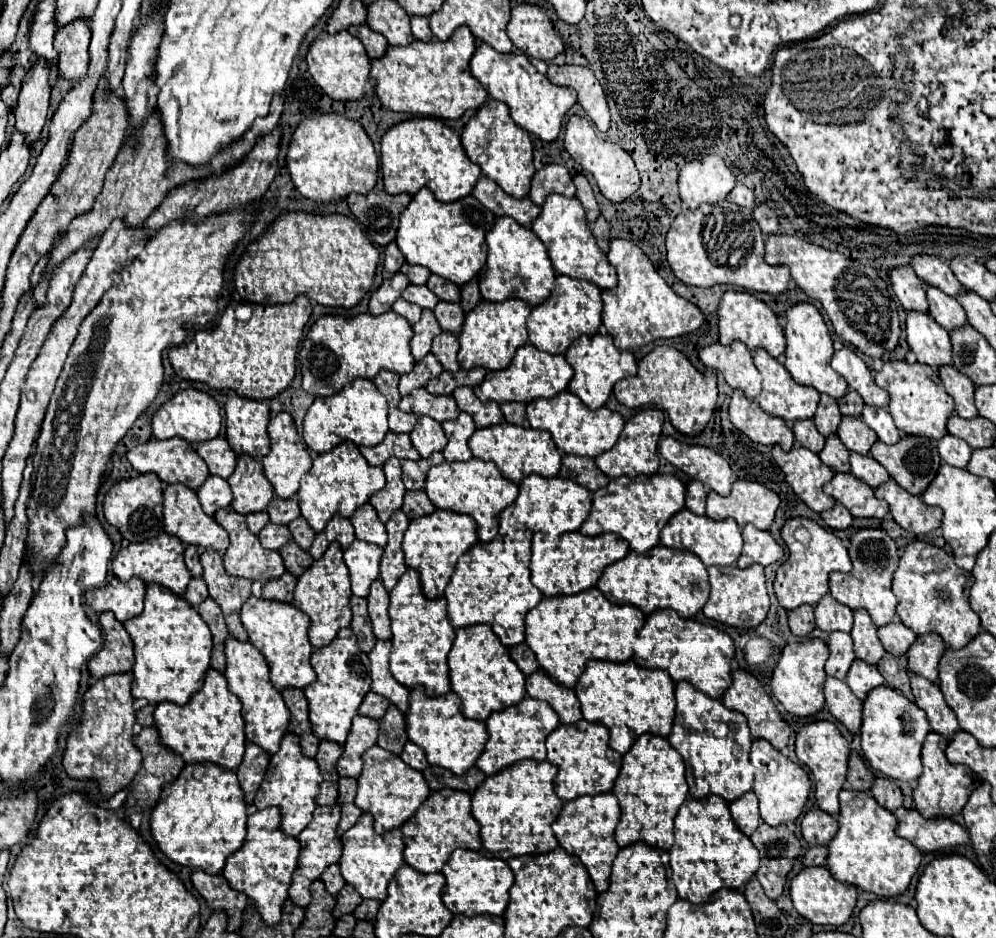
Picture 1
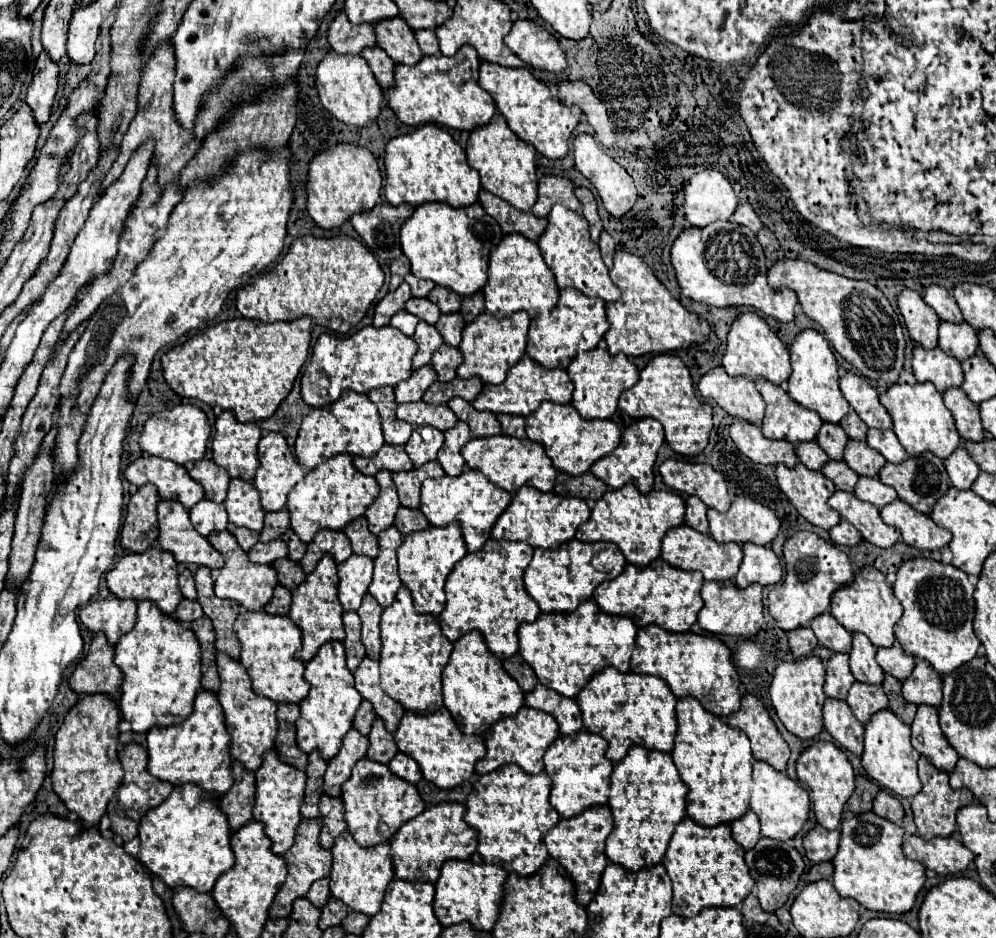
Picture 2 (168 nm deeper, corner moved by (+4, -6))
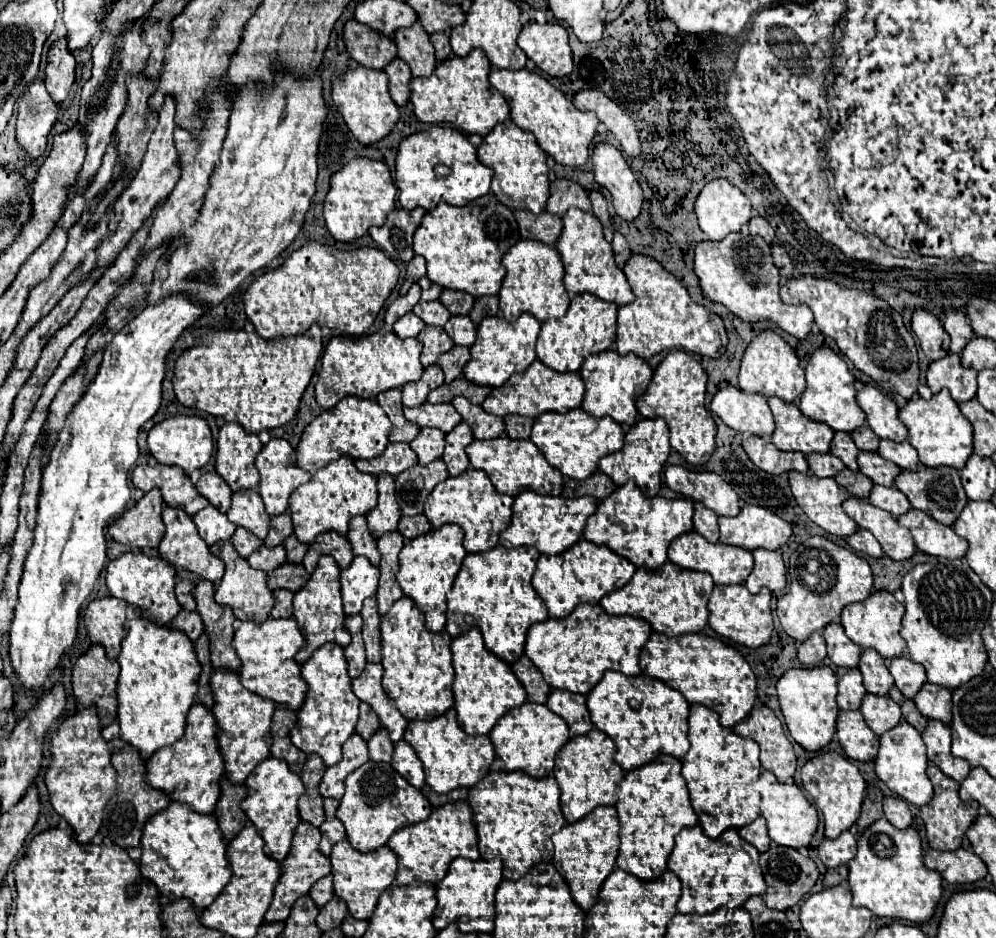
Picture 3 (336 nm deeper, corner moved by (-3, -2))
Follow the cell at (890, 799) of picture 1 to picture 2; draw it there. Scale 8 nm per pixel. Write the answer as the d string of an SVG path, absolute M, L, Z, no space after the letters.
M879 791L875 801L873 801L873 813L877 813L883 819L889 819L893 823L899 823L903 819L903 807L897 797L893 797L887 791Z

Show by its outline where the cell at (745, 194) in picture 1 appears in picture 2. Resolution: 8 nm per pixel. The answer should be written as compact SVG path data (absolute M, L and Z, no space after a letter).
M741 203L733 215L733 221L739 223L739 225L745 225L749 227L753 233L759 233L759 229L763 227L761 219L757 217L757 213L753 211L753 207L749 203Z

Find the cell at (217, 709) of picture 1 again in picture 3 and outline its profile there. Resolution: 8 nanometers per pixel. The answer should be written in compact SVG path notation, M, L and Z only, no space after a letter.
M194 703L188 713L184 735L176 743L158 749L148 759L146 769L148 769L148 783L154 789L162 789L164 793L170 795L172 801L188 803L192 809L200 813L212 813L222 793L220 779L226 767L218 747L218 723L216 717L210 713L210 709L204 707L202 703Z

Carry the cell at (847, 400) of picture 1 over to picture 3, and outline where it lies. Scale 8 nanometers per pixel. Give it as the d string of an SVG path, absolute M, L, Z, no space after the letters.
M862 425L862 427L854 429L850 435L852 435L858 449L862 449L862 451L876 451L878 449L880 439L876 437L876 433L872 433L872 429L868 425Z

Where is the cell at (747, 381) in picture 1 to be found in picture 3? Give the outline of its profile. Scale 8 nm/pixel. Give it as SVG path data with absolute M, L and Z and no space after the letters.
M738 387L720 389L712 401L710 411L714 411L728 427L744 435L772 435L774 417L760 393L744 393Z

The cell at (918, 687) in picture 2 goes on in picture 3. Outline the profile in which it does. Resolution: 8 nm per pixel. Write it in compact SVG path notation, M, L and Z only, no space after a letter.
M926 681L926 685L922 685L920 693L916 693L916 697L912 701L924 717L950 723L950 719L952 719L952 713L950 713L952 691L944 689L942 685L932 685L930 681Z

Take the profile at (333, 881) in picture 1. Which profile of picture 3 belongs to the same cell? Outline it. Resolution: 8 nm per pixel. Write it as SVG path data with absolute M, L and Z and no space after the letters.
M326 875L324 879L320 879L312 889L310 889L310 897L316 901L318 907L326 905L334 895L334 889L332 889L332 875Z

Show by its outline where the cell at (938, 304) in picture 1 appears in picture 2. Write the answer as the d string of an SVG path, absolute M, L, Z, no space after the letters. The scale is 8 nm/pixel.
M941 321L939 325L939 349L955 357L957 361L965 361L969 357L975 357L979 349L977 331L969 323L947 323Z

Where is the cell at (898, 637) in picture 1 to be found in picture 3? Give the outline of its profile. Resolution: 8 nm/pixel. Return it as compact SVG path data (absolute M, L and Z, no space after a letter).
M900 655L900 657L892 657L890 659L890 673L896 681L896 687L904 693L904 697L912 699L920 687L924 685L926 681L926 673L924 673L924 667L914 663L912 659L908 659L906 655Z

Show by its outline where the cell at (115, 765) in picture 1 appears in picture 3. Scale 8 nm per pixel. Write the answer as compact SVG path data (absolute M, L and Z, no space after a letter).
M82 707L74 717L68 717L58 727L58 731L52 735L52 763L46 771L46 787L50 791L50 803L52 803L54 811L70 823L70 827L74 829L74 835L78 837L80 843L92 841L92 837L100 829L104 805L116 793L116 777L118 775L116 775L116 769L112 767L110 757L112 757L110 743L102 737L98 709L94 709L94 707Z

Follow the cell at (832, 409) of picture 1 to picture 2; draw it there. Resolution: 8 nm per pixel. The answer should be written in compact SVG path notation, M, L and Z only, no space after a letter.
M823 423L819 435L817 435L817 443L819 447L833 459L841 461L843 459L843 449L847 445L849 437L847 433L839 427L839 425L833 425L833 423Z

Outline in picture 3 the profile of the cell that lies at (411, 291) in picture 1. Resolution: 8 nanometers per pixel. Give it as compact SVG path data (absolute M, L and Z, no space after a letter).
M420 301L412 311L426 325L438 325L438 327L444 327L446 321L448 321L448 317L450 317L450 311L440 301Z

